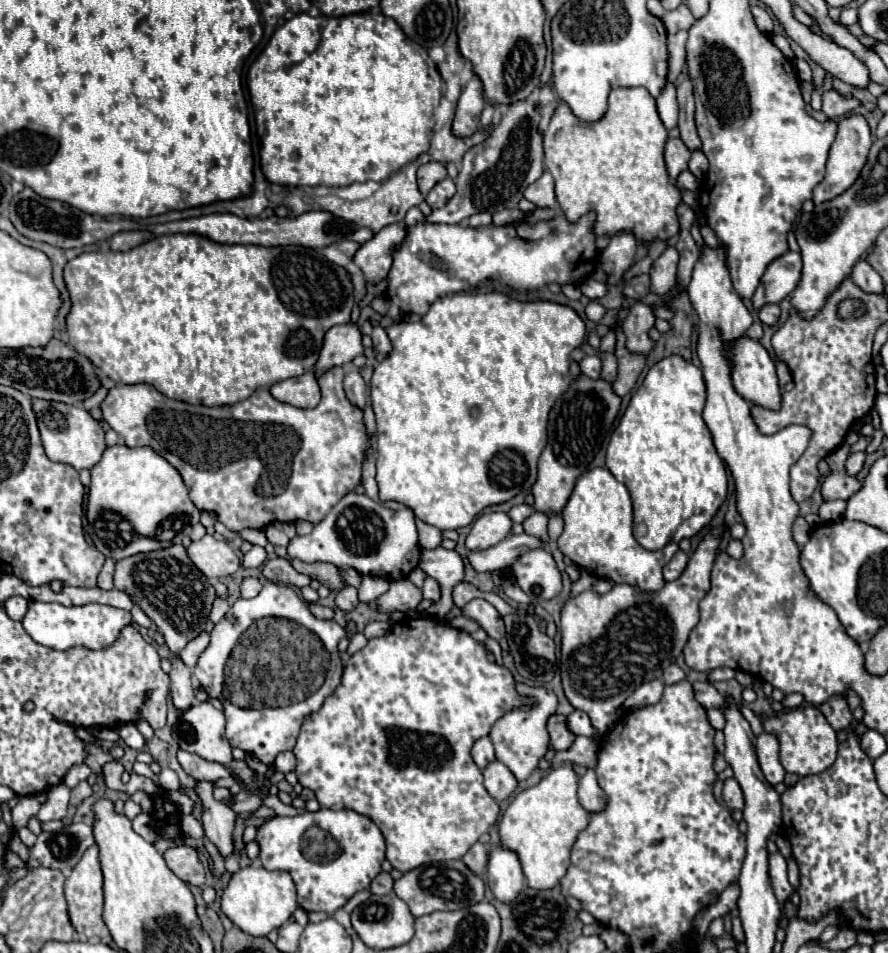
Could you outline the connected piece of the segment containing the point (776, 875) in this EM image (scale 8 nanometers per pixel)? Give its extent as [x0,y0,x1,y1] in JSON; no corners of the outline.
[770,852,794,904]

